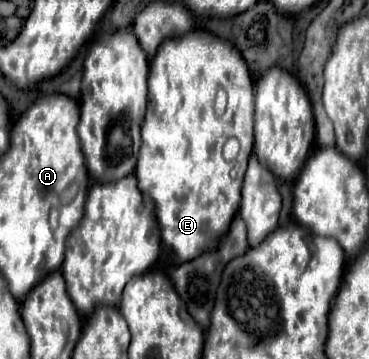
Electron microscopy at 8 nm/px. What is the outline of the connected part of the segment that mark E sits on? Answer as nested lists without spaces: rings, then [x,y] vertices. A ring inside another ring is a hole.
[[[192,30],[192,34],[184,34],[184,38],[172,38],[172,42],[164,42],[164,46],[160,46],[160,54],[156,54],[156,58],[150,62],[148,110],[142,124],[142,146],[138,154],[136,176],[140,190],[154,200],[162,244],[176,254],[176,262],[188,262],[200,252],[212,250],[218,244],[218,238],[226,234],[240,204],[240,186],[254,144],[252,116],[254,82],[236,46],[206,30]],[[216,86],[224,88],[228,94],[228,106],[222,116],[214,112]],[[230,136],[236,136],[242,146],[234,162],[226,162],[222,156],[222,146]]]

